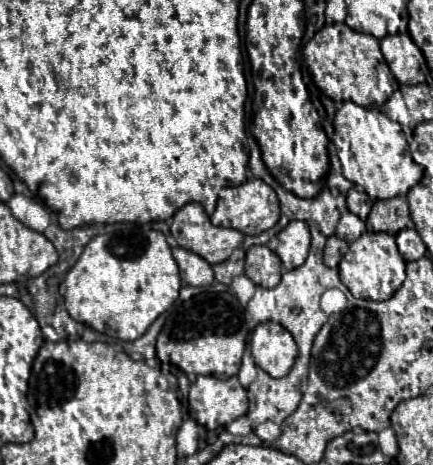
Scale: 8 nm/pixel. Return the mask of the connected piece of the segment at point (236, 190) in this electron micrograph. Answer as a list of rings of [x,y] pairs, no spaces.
[[[249,179],[243,185],[227,187],[227,189],[223,189],[223,195],[219,197],[217,211],[211,215],[211,221],[219,227],[237,229],[243,235],[259,235],[279,221],[277,193],[273,193],[273,189],[269,185],[265,185],[265,181],[261,181],[261,179]]]

